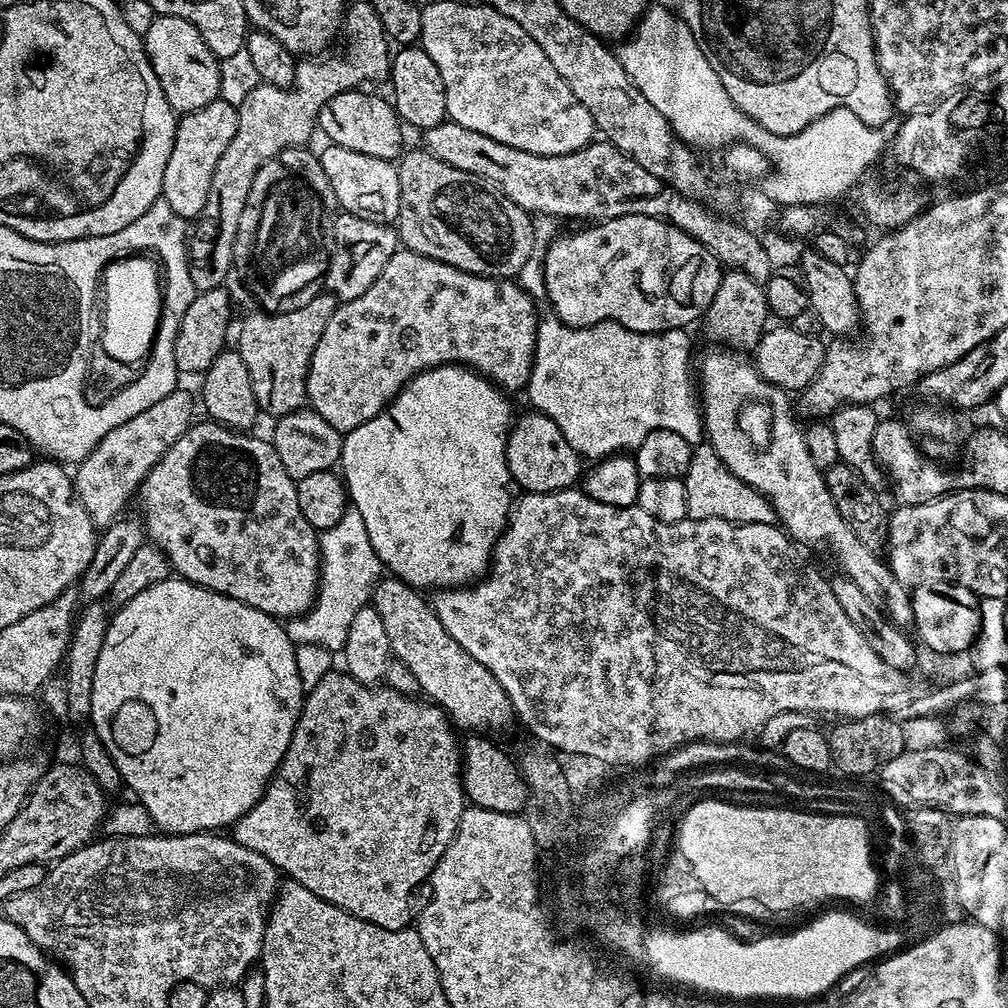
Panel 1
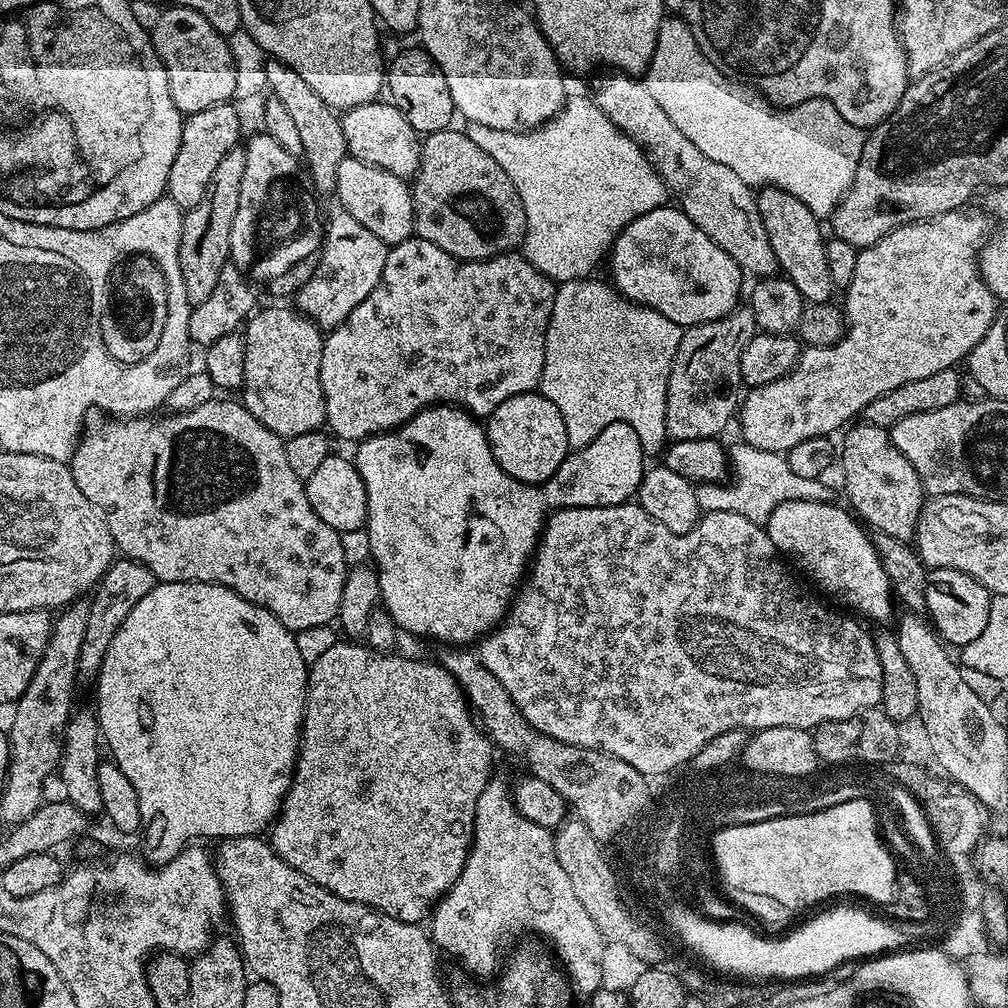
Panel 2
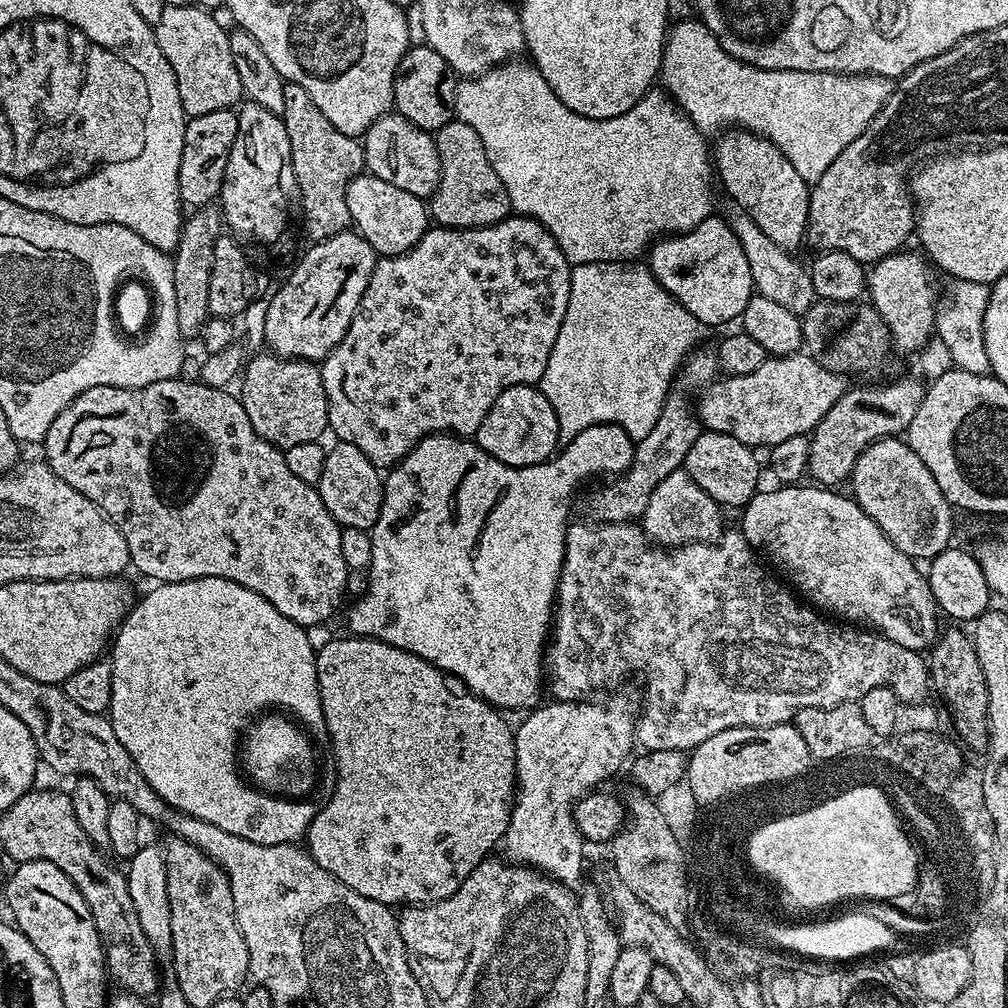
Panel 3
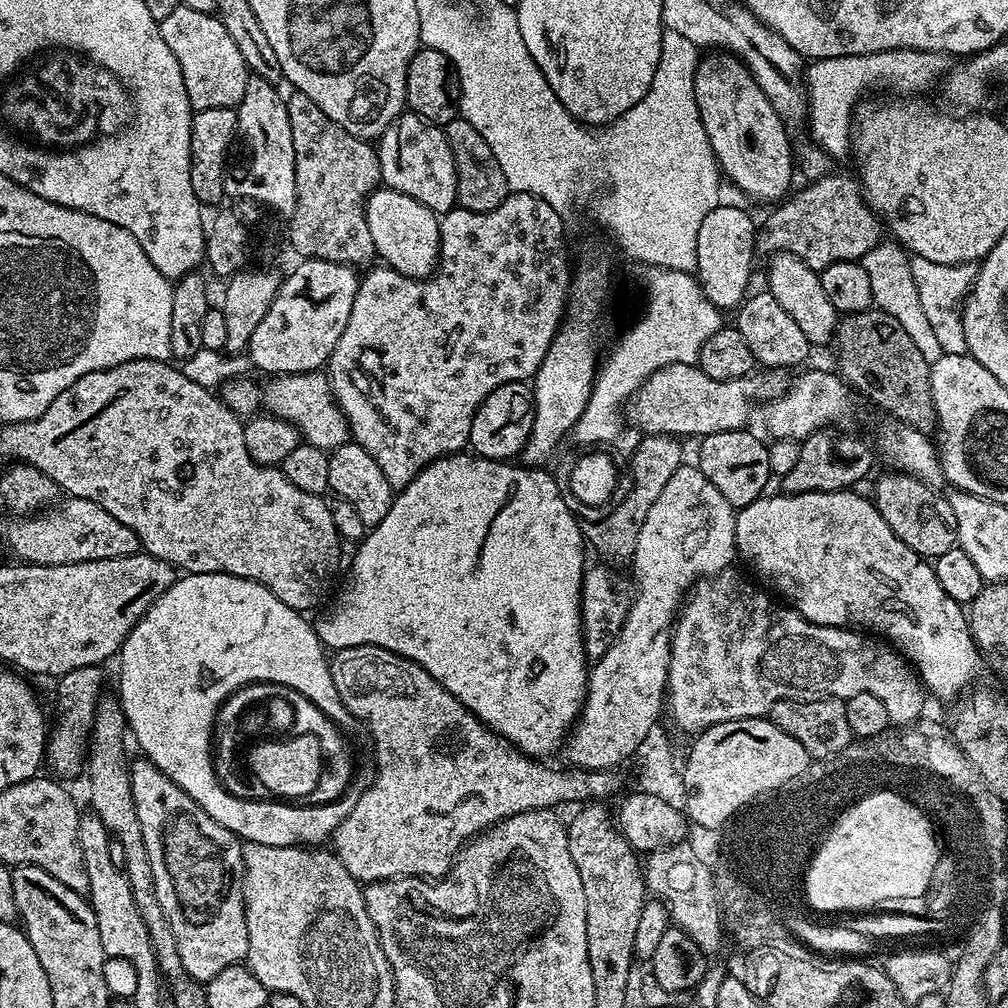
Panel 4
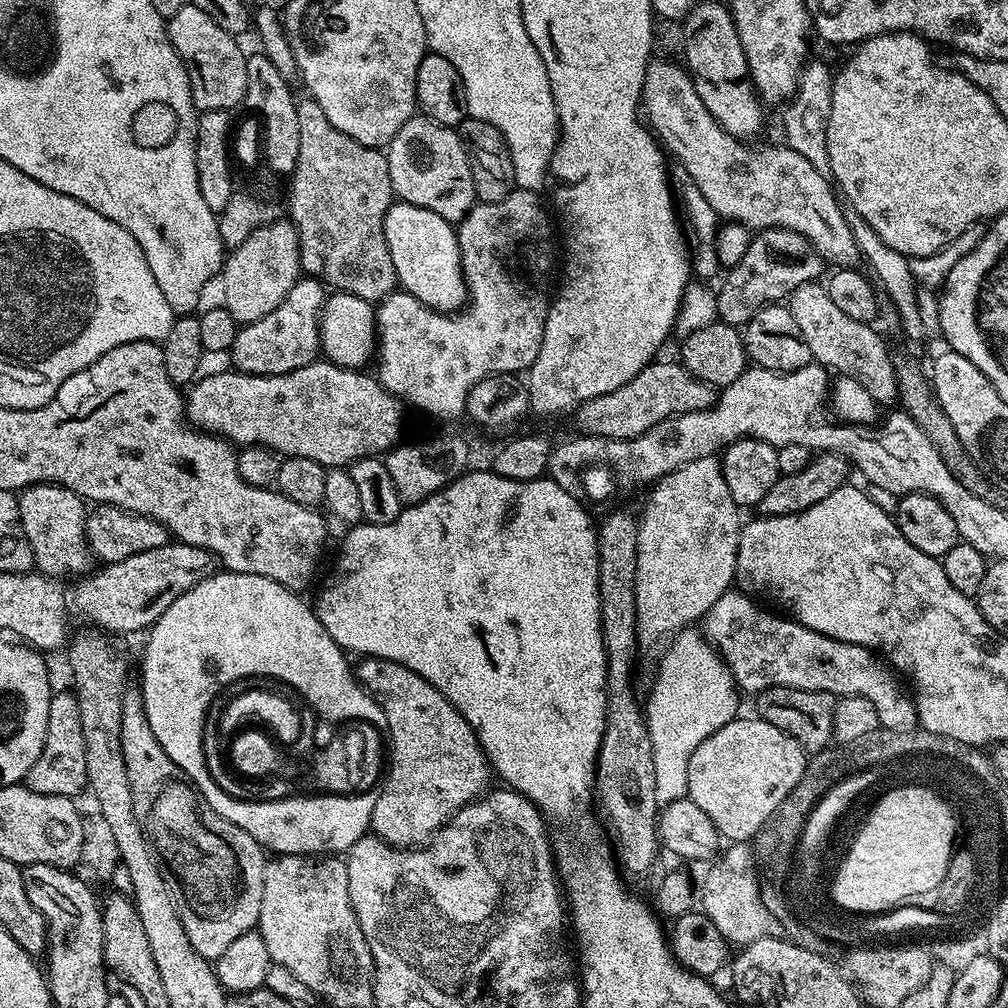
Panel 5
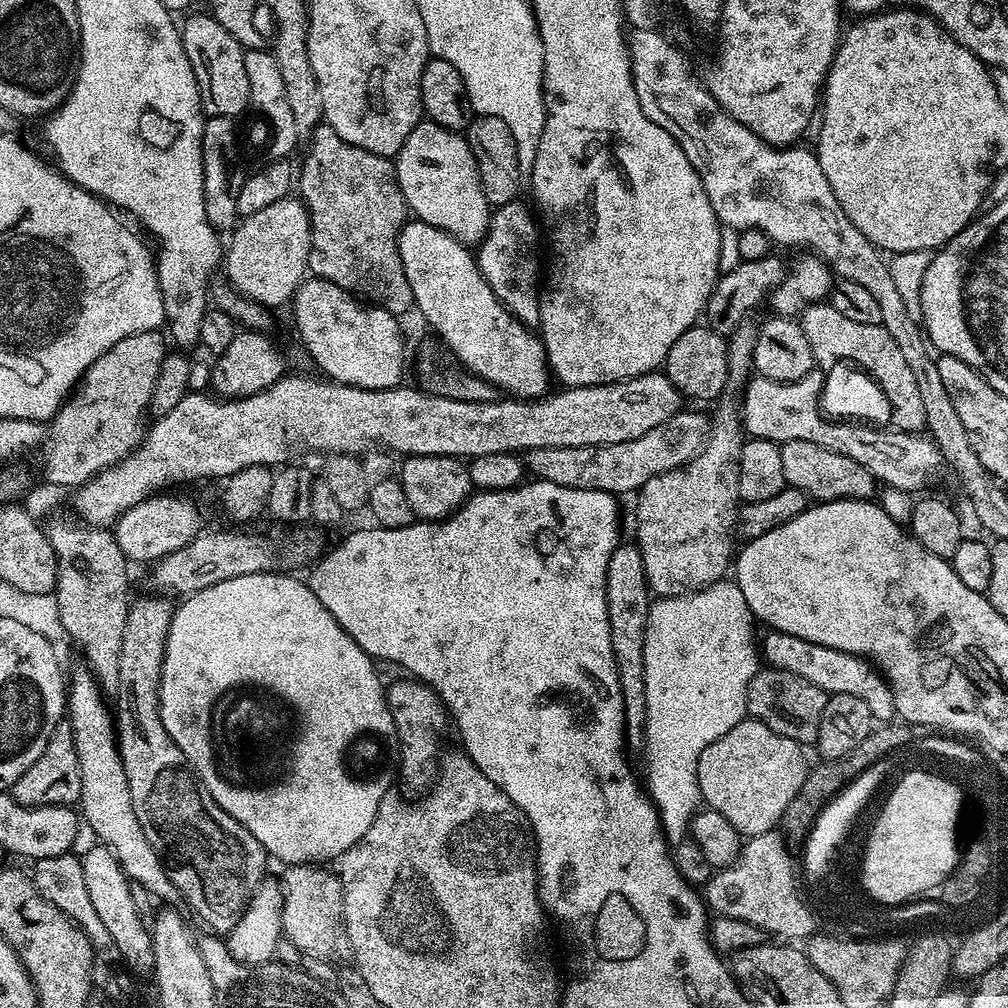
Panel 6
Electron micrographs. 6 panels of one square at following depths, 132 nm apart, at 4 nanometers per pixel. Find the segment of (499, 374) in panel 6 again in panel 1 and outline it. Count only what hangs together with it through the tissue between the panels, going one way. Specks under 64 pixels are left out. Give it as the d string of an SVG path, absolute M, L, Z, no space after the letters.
M329 143L328 148L319 149L322 169L334 186L339 207L352 216L366 218L370 222L392 224L400 219L400 191L398 170L391 160L370 158L370 154L358 154L358 150L346 150L346 146Z

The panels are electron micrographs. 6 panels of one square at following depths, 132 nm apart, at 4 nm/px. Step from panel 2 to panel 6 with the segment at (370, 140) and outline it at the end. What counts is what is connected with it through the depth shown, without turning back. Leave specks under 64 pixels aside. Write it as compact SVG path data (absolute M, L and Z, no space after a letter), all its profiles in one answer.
M422 118L418 122L418 126L414 126L414 130L410 130L410 138L406 138L406 142L402 142L402 150L394 157L394 163L398 186L406 198L409 213L415 219L450 233L462 245L479 245L488 232L493 209L482 190L474 154L470 150L467 139L461 133L451 132L435 124L433 120Z

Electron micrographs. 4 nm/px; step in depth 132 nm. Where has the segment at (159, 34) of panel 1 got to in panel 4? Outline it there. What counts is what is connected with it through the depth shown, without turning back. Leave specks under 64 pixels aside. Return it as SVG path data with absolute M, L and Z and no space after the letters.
M177 6L165 20L159 21L159 25L162 42L166 42L174 58L178 58L190 106L196 112L211 108L236 108L246 94L250 71L237 43L219 16Z

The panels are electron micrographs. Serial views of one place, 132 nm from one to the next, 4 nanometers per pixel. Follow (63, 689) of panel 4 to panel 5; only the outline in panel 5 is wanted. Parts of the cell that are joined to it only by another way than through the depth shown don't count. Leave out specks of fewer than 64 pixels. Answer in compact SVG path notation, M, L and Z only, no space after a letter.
M75 691L53 694L50 698L50 715L46 718L46 742L42 742L42 754L38 754L38 762L30 766L26 786L34 794L54 794L73 798L79 797L79 792L88 788L86 738L82 738L82 713L78 710L78 698Z

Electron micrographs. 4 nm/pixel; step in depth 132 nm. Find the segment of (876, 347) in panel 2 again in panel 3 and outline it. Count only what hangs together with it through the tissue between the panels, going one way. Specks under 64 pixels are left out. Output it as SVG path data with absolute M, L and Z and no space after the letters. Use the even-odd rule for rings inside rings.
M908 251L893 252L892 255L871 265L866 292L869 297L872 295L872 307L880 311L880 317L892 331L893 345L899 351L901 348L904 352L916 354L933 339L938 295L936 296L936 288L932 285L933 269L929 261L919 251ZM813 356L769 358L751 374L720 378L709 384L699 393L698 415L707 431L730 434L730 438L738 438L753 449L767 450L785 438L812 433L845 390L845 377L826 370Z

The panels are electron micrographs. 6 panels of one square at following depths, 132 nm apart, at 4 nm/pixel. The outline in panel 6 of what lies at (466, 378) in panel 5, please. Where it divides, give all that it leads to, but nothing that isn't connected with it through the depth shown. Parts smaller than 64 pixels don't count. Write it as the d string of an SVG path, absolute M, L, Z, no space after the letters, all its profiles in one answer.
M514 199L508 204L499 205L493 211L492 221L488 224L488 232L480 241L475 258L490 290L494 290L496 297L508 305L512 315L517 316L526 325L536 326L540 322L538 281L542 276L542 256L540 260L536 243L539 240L541 243L542 236L541 233L540 236L536 233L538 220L533 209L531 207L528 209L526 205L520 203L519 199Z

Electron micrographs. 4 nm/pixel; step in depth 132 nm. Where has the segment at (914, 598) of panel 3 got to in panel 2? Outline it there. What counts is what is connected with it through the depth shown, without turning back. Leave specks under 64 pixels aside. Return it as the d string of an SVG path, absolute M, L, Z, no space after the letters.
M782 502L770 514L766 523L770 542L774 542L776 551L787 557L801 573L804 571L825 597L833 596L837 605L845 604L840 606L853 608L848 609L853 613L861 612L856 614L865 621L891 621L894 593L886 578L886 570L882 570L872 536L847 507L844 509L839 506L836 502Z

